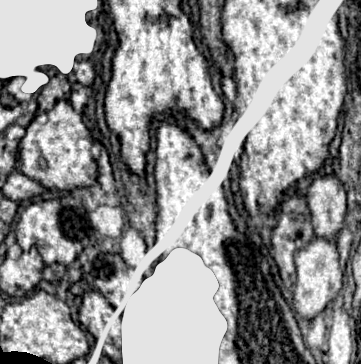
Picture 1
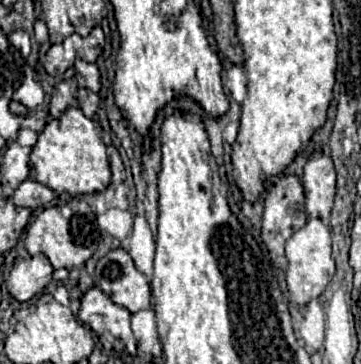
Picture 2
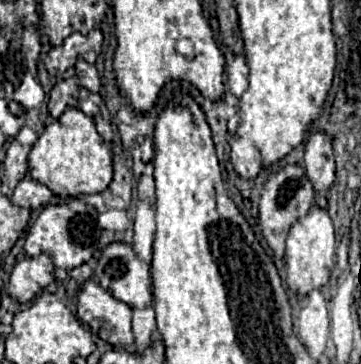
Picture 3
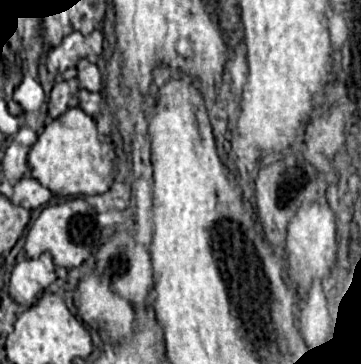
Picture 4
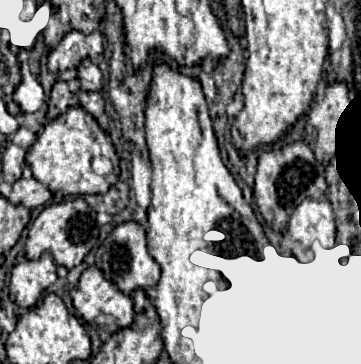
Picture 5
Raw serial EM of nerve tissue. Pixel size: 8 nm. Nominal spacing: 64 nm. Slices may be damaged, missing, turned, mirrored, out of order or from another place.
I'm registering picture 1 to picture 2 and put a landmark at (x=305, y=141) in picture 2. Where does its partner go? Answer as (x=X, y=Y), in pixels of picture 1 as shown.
(x=313, y=146)

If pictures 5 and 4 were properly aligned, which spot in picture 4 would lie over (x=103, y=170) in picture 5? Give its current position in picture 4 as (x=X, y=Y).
(x=103, y=170)

